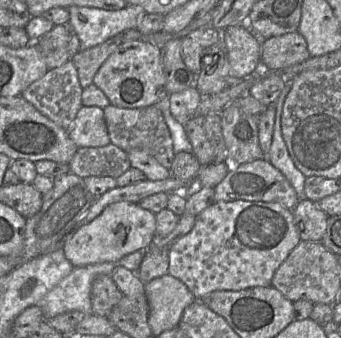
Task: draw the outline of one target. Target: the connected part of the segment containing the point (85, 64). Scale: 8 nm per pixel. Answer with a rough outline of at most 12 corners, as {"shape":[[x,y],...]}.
{"shape":[[116,35],[70,58],[83,89],[120,44]]}

